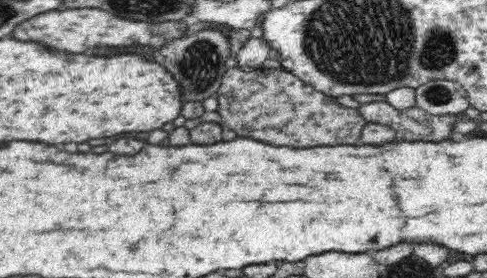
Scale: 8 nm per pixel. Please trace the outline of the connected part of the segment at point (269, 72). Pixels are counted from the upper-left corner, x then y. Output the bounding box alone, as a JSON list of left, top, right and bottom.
[216,68,367,147]

